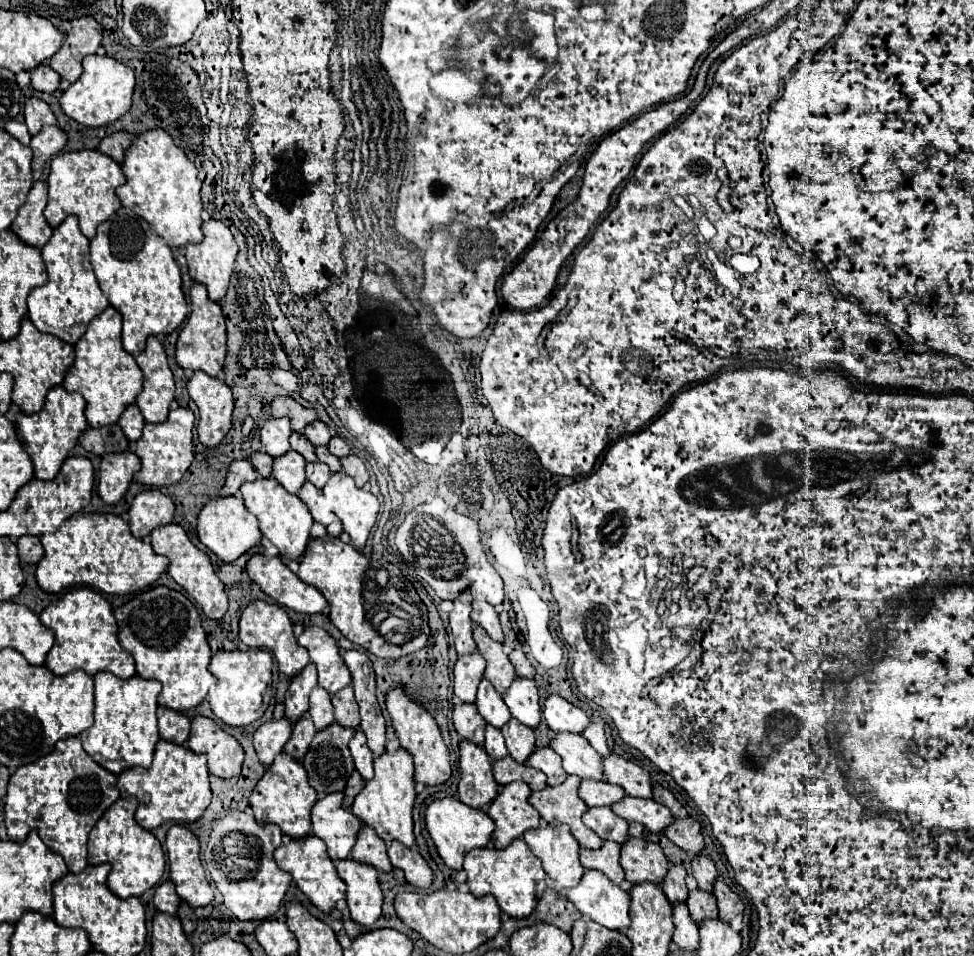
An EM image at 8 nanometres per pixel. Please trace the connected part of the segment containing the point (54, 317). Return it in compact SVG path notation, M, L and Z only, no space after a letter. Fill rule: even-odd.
M70 216L54 228L52 238L42 248L42 258L48 270L48 282L30 294L28 318L40 332L54 334L66 344L76 344L86 332L90 320L110 306L94 276L90 264L90 240L80 232L78 218Z

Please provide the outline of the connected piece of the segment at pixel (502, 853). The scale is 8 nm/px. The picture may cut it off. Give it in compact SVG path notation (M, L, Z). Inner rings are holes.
M518 838L518 842L512 842L506 850L472 850L464 858L464 870L468 874L470 892L476 898L492 894L498 900L500 910L510 918L528 918L534 912L546 888L546 872L542 870L542 864L538 862L538 858L534 858L534 854L522 838Z

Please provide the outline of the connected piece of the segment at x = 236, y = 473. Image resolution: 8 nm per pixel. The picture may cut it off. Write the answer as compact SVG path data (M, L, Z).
M234 460L230 464L226 484L222 488L222 496L238 496L240 486L244 482L254 482L256 478L258 478L258 472L252 468L252 464L248 460Z

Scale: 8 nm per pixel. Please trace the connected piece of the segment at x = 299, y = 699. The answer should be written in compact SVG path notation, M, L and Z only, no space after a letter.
M308 664L302 674L292 678L290 688L286 692L286 718L294 724L308 712L308 696L316 686L316 670L314 664Z

